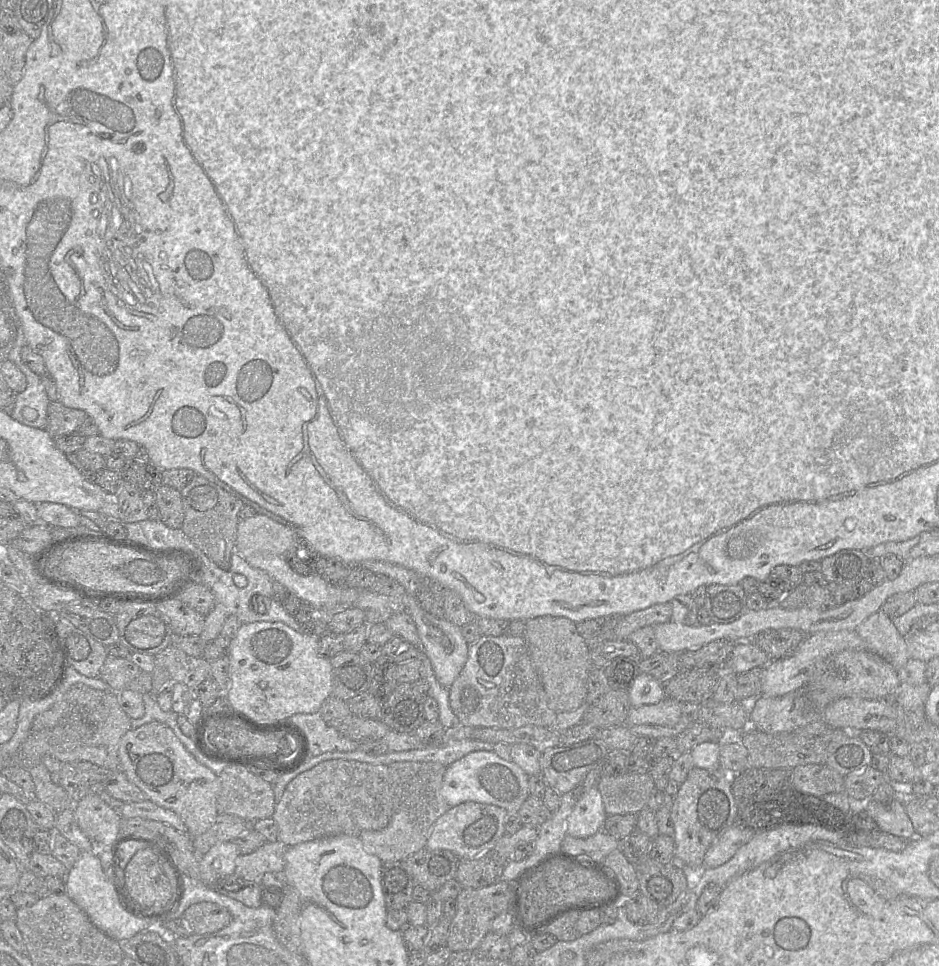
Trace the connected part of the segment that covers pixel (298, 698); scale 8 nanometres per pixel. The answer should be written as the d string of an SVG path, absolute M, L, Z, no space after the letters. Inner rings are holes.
M257 621L242 623L231 638L229 687L224 692L231 707L261 723L286 720L295 714L317 713L332 693L330 658L321 653L320 638L303 634L283 622Z

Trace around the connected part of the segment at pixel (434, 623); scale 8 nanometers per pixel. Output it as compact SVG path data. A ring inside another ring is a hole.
M405 593L402 597L404 610L412 617L420 639L420 649L431 663L438 682L449 689L462 671L468 657L469 645L461 632L461 627L445 618L436 618L420 607L417 595Z

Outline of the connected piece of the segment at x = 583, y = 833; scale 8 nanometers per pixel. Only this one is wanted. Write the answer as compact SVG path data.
M597 788L585 792L567 819L567 835L587 838L599 832L607 817Z

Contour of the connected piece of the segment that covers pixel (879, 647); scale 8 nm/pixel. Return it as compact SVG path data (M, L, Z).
M882 610L863 621L856 632L865 641L866 650L887 660L899 670L910 659L906 638L893 623L893 619Z

